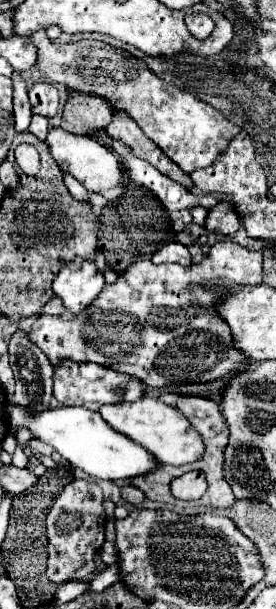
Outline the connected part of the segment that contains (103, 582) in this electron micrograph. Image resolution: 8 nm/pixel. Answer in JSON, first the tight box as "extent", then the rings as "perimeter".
{"extent":[91,564,119,592],"perimeter":[[[111,564],[105,570],[97,572],[95,578],[91,580],[91,590],[93,592],[103,592],[105,588],[113,586],[115,582],[119,582],[119,564]]]}

